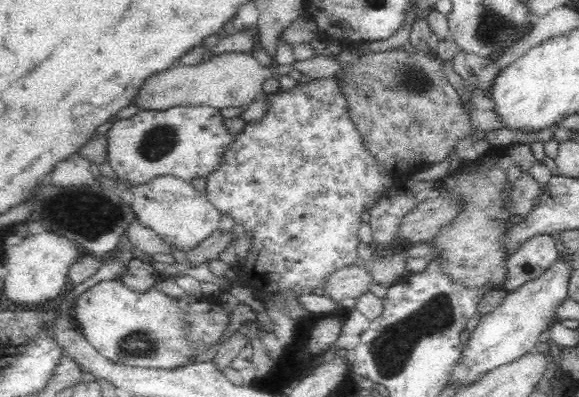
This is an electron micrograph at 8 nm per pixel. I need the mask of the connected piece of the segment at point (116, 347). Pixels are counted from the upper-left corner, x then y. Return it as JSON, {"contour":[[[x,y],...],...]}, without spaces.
{"contour":[[[109,280],[90,288],[75,300],[76,324],[97,355],[113,367],[133,370],[179,368],[193,361],[181,341],[185,324],[177,318],[170,297],[154,287],[147,294],[131,292],[120,281]]]}

